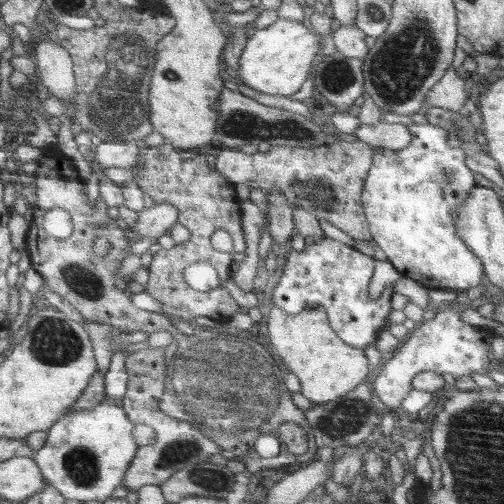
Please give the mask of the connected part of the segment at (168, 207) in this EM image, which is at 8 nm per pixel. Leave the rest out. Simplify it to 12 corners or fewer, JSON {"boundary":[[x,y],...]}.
{"boundary":[[162,202],[147,205],[132,232],[158,238],[177,224],[180,211]]}

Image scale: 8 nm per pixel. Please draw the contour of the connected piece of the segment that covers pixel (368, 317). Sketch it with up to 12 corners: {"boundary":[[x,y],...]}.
{"boundary":[[324,238],[289,252],[272,302],[324,306],[364,349],[390,314],[392,287],[368,293],[375,259]]}

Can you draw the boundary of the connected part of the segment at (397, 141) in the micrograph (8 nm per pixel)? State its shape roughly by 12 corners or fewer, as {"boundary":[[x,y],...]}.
{"boundary":[[402,123],[361,124],[354,135],[376,148],[410,144]]}

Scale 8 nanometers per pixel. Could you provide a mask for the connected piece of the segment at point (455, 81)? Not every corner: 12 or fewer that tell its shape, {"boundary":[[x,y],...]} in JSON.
{"boundary":[[455,68],[432,86],[426,101],[463,110],[468,85]]}

